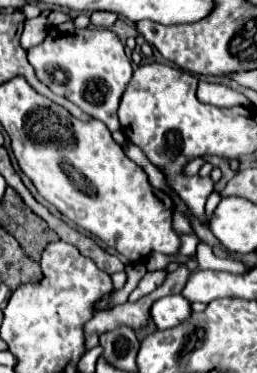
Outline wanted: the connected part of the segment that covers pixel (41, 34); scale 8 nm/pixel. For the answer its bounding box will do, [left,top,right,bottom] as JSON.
[21,16,49,50]

